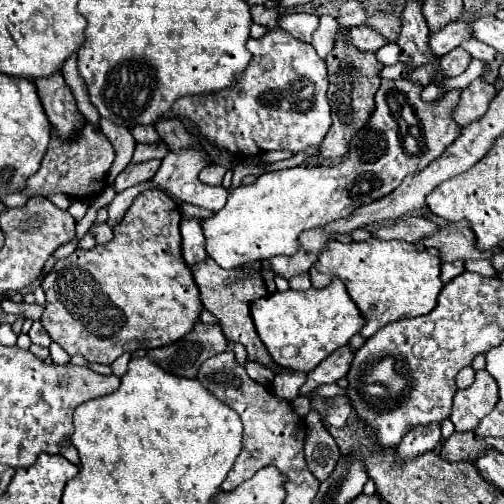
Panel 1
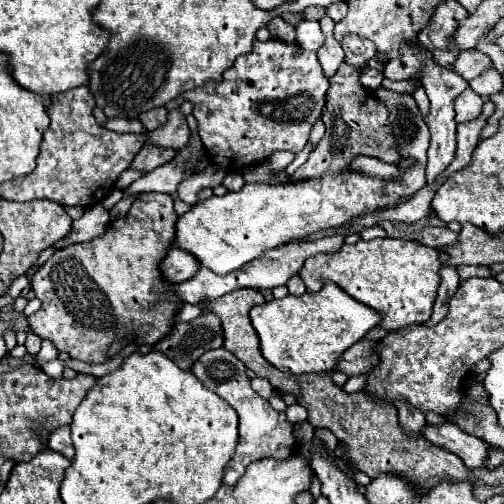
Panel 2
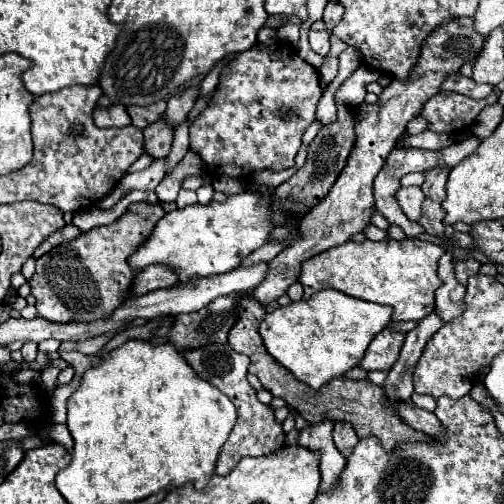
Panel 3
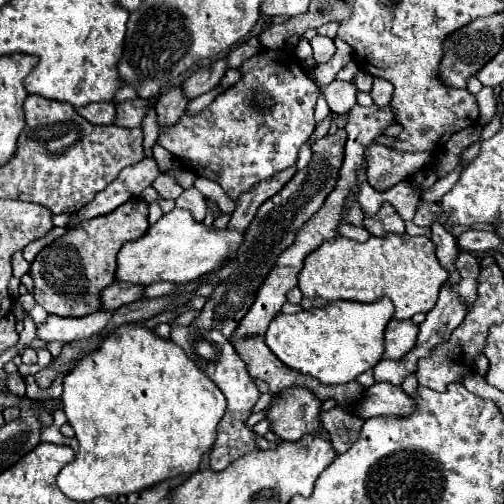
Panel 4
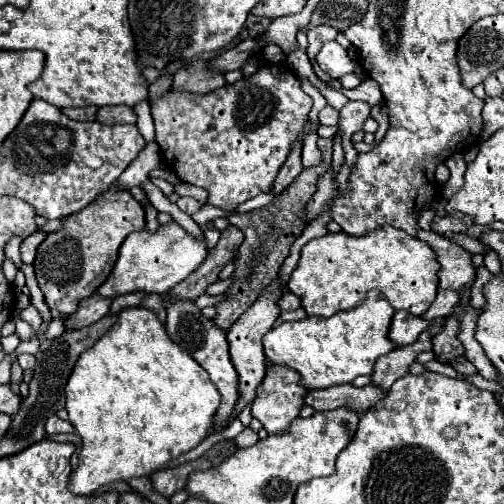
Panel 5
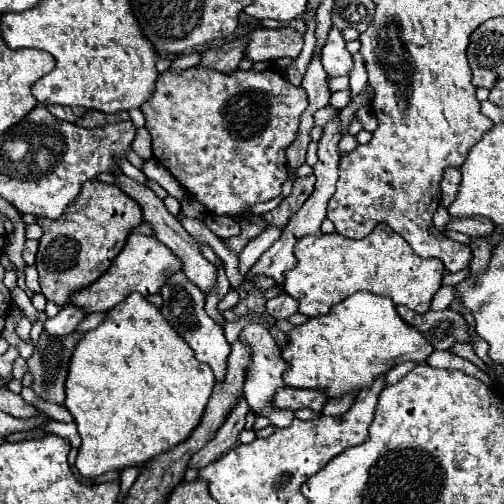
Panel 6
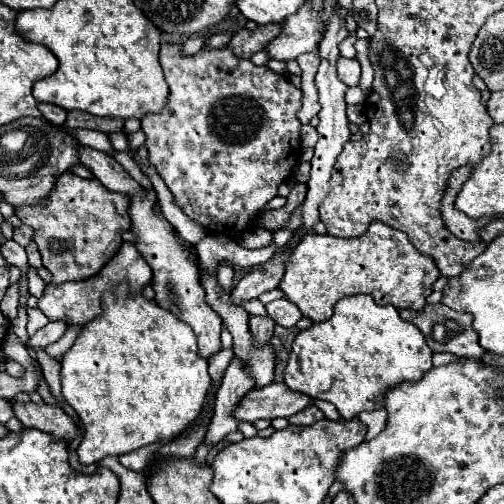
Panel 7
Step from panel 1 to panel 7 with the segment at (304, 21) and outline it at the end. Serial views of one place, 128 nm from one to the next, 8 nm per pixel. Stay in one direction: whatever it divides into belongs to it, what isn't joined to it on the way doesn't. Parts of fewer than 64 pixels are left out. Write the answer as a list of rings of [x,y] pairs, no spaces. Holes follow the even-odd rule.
[[[340,56],[336,62],[336,70],[338,70],[338,78],[348,84],[348,86],[356,86],[360,80],[360,64],[358,60],[350,60]]]

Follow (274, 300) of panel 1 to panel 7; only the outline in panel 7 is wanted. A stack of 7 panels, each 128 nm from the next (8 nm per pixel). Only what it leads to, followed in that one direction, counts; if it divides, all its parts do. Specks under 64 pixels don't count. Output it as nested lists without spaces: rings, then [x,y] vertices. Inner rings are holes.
[[[358,294],[352,298],[342,298],[334,306],[330,320],[316,322],[306,330],[300,330],[292,342],[290,358],[284,368],[284,382],[290,390],[300,390],[312,398],[332,402],[342,418],[352,420],[362,410],[374,410],[382,404],[382,392],[394,388],[406,380],[418,380],[424,370],[432,368],[432,350],[428,348],[424,334],[412,324],[400,318],[392,304],[376,304],[372,296]]]

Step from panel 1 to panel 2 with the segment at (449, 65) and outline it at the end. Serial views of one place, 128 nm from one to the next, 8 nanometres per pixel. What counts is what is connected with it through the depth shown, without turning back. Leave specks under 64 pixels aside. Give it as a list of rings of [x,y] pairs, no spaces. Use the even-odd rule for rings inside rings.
[[[464,50],[456,56],[454,72],[460,74],[464,80],[472,80],[478,74],[482,74],[486,68],[490,68],[490,58],[478,50]]]

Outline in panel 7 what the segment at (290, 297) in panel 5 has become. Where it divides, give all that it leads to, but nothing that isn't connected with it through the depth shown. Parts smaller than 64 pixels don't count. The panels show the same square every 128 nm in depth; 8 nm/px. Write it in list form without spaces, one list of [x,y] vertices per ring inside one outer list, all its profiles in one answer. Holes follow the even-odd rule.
[[[280,298],[280,300],[266,304],[266,310],[268,310],[268,316],[272,316],[272,320],[284,328],[296,326],[296,322],[302,318],[296,304],[288,302],[288,298]]]

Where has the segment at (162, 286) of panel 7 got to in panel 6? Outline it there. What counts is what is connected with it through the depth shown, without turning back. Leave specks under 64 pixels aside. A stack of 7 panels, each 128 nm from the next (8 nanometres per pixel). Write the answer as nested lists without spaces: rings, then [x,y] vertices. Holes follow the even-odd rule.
[[[176,272],[172,274],[164,288],[160,290],[162,298],[164,298],[164,306],[162,306],[162,314],[168,320],[168,324],[178,332],[180,338],[184,338],[188,342],[188,346],[194,350],[194,356],[208,364],[214,370],[214,376],[218,382],[224,382],[226,378],[226,360],[230,354],[230,344],[224,338],[224,330],[220,324],[216,324],[204,310],[204,302],[206,302],[206,294],[196,288],[186,276],[184,272]]]

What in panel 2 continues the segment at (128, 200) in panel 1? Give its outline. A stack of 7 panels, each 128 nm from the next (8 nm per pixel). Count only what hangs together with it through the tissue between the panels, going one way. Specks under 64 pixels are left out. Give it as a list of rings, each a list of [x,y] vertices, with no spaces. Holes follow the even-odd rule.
[[[166,162],[164,166],[140,176],[136,182],[132,182],[128,188],[124,188],[124,198],[128,196],[136,196],[138,192],[166,192],[172,194],[178,188],[178,182],[184,178],[186,174],[176,168],[172,162]]]

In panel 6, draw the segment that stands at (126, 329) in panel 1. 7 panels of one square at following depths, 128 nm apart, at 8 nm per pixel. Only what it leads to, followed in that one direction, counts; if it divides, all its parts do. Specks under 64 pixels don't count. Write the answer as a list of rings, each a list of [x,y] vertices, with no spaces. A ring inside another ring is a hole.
[[[94,180],[92,184],[84,184],[80,200],[72,208],[66,208],[58,220],[38,218],[38,224],[44,230],[36,254],[40,288],[46,300],[64,308],[72,294],[94,284],[110,268],[124,248],[128,234],[142,224],[142,210],[118,186]]]

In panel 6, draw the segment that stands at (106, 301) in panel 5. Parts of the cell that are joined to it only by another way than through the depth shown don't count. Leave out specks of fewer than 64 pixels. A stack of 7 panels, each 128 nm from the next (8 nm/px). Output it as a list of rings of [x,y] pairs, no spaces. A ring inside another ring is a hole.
[[[68,304],[66,308],[62,308],[58,312],[58,316],[54,318],[48,318],[44,322],[44,330],[52,336],[64,336],[64,334],[70,334],[78,328],[78,324],[84,320],[86,316],[86,310],[84,308],[78,308],[74,304]]]

